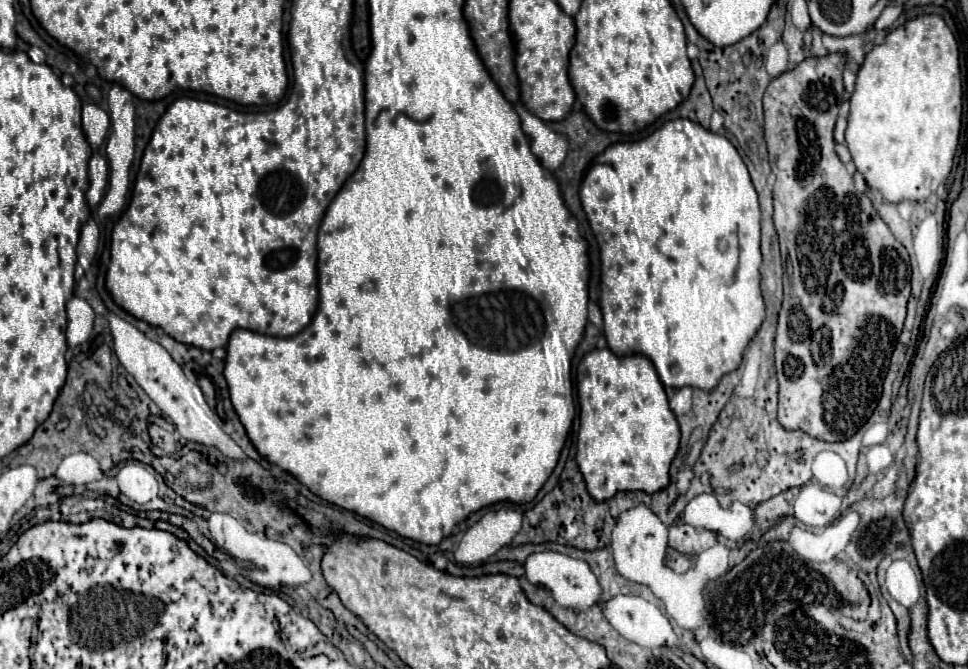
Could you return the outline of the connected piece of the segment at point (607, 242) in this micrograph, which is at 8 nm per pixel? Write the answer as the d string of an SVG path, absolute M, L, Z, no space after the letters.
M690 119L666 121L660 129L656 129L646 139L632 141L632 143L618 143L618 145L608 147L602 155L598 155L596 163L592 163L590 171L584 177L584 183L580 185L580 201L582 201L584 213L590 221L590 227L596 235L596 241L600 245L600 257L602 257L600 309L602 309L602 317L604 317L604 335L606 335L608 347L620 357L626 357L626 355L648 357L654 363L656 373L666 387L674 387L674 389L694 387L694 389L706 391L706 393L714 391L714 387L720 383L720 379L724 375L728 375L728 373L732 373L740 367L744 349L756 337L756 333L758 333L758 329L760 329L760 325L764 323L764 317L766 317L766 305L764 305L762 291L760 291L762 251L760 251L758 193L752 184L746 163L738 155L736 147L724 135L712 133L712 131L704 129L700 123L694 123Z

